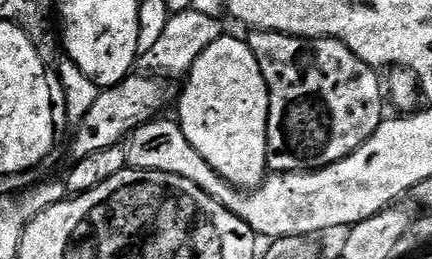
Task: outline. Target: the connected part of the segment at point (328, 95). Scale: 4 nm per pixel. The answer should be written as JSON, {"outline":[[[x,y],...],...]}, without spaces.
{"outline":[[[250,31],[247,43],[251,54],[255,54],[255,62],[259,62],[259,70],[263,70],[263,78],[269,87],[269,121],[267,122],[267,150],[269,151],[269,168],[274,173],[287,172],[317,172],[321,168],[331,166],[343,158],[347,158],[359,146],[363,146],[375,134],[380,126],[383,113],[381,113],[381,96],[383,100],[383,84],[377,81],[378,73],[367,62],[363,62],[343,42],[338,40],[305,40],[302,36],[288,36],[282,32],[255,32]]]}

